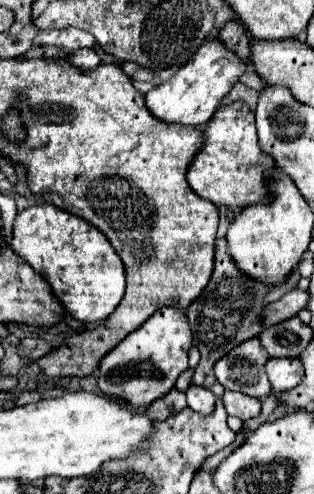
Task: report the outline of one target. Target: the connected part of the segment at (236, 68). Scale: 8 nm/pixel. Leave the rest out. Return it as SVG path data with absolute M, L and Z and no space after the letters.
M218 39L208 41L174 77L150 89L144 95L146 107L156 119L164 123L202 127L212 119L224 95L228 95L232 85L246 71L246 65L248 63L240 63L236 55L232 55L232 51L228 51L226 47L220 47Z

